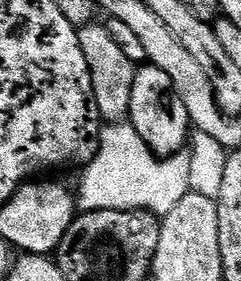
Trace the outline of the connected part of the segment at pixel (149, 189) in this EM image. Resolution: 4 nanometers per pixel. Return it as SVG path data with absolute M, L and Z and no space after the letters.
M108 122L100 130L100 148L96 152L96 157L89 160L83 169L84 181L78 188L78 208L80 212L93 212L101 208L102 210L122 210L131 212L141 207L140 199L144 199L145 205L152 206L155 200L164 200L168 192L176 192L170 198L172 204L182 202L186 198L190 189L190 162L188 154L177 154L167 158L156 156L146 142L136 133L136 129L128 122Z

